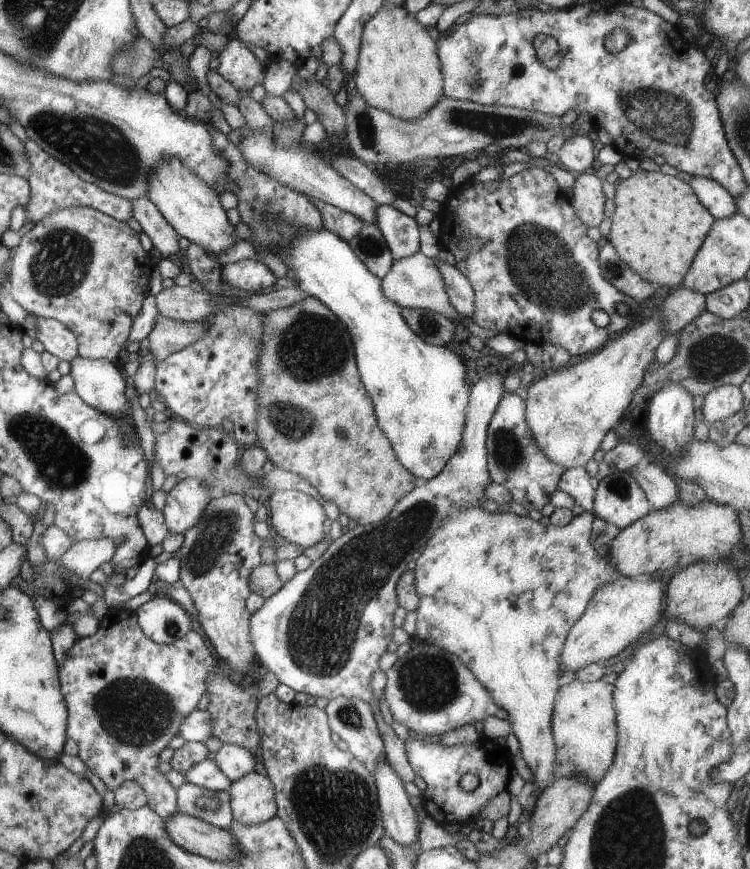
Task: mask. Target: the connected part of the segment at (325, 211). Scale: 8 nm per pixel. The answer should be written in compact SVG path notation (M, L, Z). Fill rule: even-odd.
M302 194L305 195L314 206L319 208L323 218L323 228L332 231L344 240L352 240L354 235L357 235L365 225L365 222L356 215L343 211L341 208L328 204L314 196Z

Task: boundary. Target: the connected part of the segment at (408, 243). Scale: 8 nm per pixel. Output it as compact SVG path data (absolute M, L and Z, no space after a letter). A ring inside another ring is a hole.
M389 204L378 206L376 225L382 231L394 259L407 258L420 251L419 224L416 219Z

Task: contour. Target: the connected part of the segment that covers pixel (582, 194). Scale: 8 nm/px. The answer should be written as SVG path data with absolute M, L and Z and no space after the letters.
M579 173L575 175L575 182L571 192L574 207L579 219L588 228L596 228L604 220L607 198L602 191L605 182L595 174Z

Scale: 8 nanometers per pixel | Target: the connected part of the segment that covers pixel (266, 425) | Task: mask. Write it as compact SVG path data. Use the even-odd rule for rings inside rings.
M312 297L302 298L300 302L286 306L286 308L268 310L268 312L262 313L262 326L264 326L264 334L260 340L260 354L258 354L258 362L256 362L256 370L258 370L258 388L256 388L256 404L258 404L258 415L256 416L257 445L265 450L268 459L274 462L275 467L290 473L300 474L300 477L306 478L312 484L312 488L316 488L316 492L325 501L336 504L340 513L347 514L358 525L383 521L410 490L424 481L414 477L400 464L394 450L392 450L392 444L379 428L372 400L360 382L355 358L355 344L347 327L336 317L336 314L332 313L332 310L328 310L318 298Z

